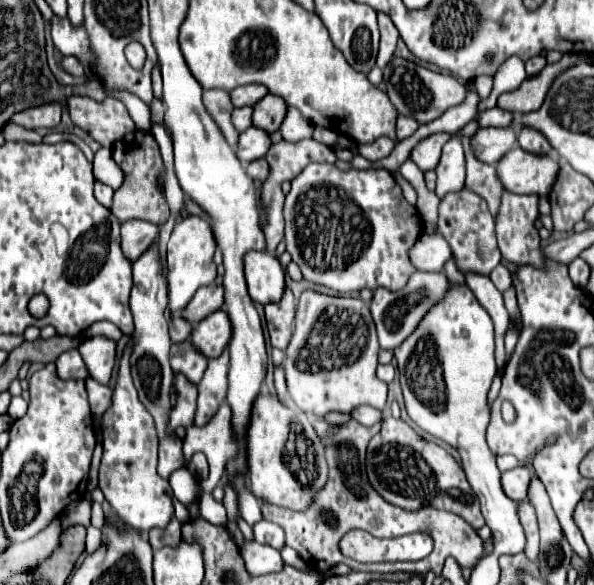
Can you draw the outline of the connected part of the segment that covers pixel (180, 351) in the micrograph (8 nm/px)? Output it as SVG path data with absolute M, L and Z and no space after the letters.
M189 340L171 346L169 362L171 362L171 370L175 374L183 374L195 386L199 384L199 380L207 368L207 358L203 354L199 354Z

